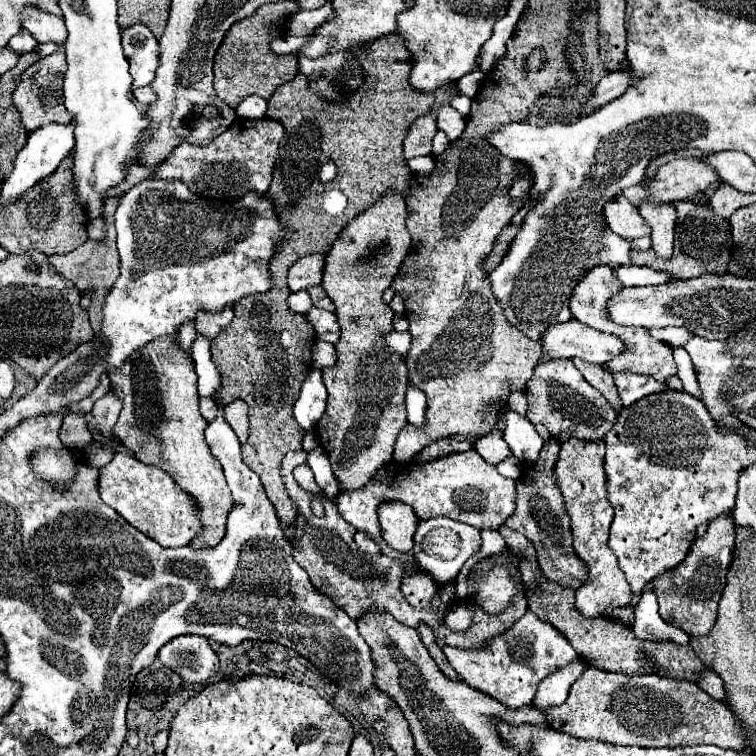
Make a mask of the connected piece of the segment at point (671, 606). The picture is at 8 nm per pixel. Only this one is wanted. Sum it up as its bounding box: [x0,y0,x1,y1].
[655,515,735,635]

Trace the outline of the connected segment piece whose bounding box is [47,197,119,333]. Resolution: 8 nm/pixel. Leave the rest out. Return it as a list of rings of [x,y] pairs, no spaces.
[[[111,197],[107,203],[105,203],[105,219],[107,219],[107,239],[103,243],[93,243],[93,241],[87,241],[83,243],[81,247],[77,247],[75,251],[67,253],[67,255],[49,255],[47,257],[47,263],[59,273],[63,275],[65,279],[73,281],[75,287],[81,291],[81,293],[87,293],[91,291],[91,305],[89,305],[89,319],[91,319],[91,327],[93,331],[101,331],[101,309],[103,309],[103,301],[105,301],[105,295],[109,293],[109,289],[113,287],[113,283],[117,281],[119,277],[119,255],[117,255],[117,247],[115,247],[115,227],[113,227],[113,213],[119,205],[119,197]]]

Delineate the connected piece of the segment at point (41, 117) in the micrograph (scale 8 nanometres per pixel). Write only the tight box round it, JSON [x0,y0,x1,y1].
[13,49,73,133]

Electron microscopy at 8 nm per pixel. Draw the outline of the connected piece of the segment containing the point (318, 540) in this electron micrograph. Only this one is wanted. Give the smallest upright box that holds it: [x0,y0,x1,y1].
[281,451,527,647]

